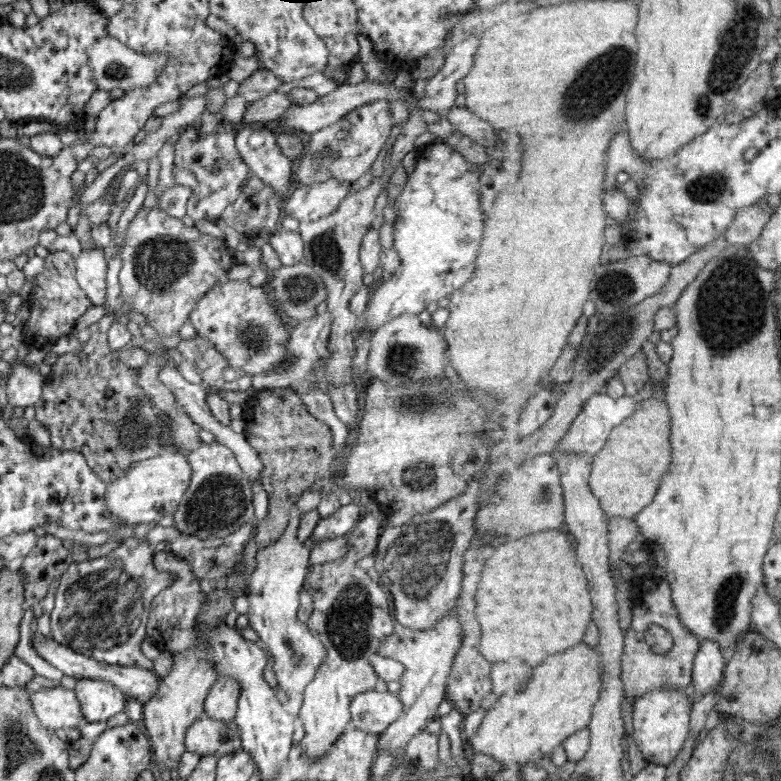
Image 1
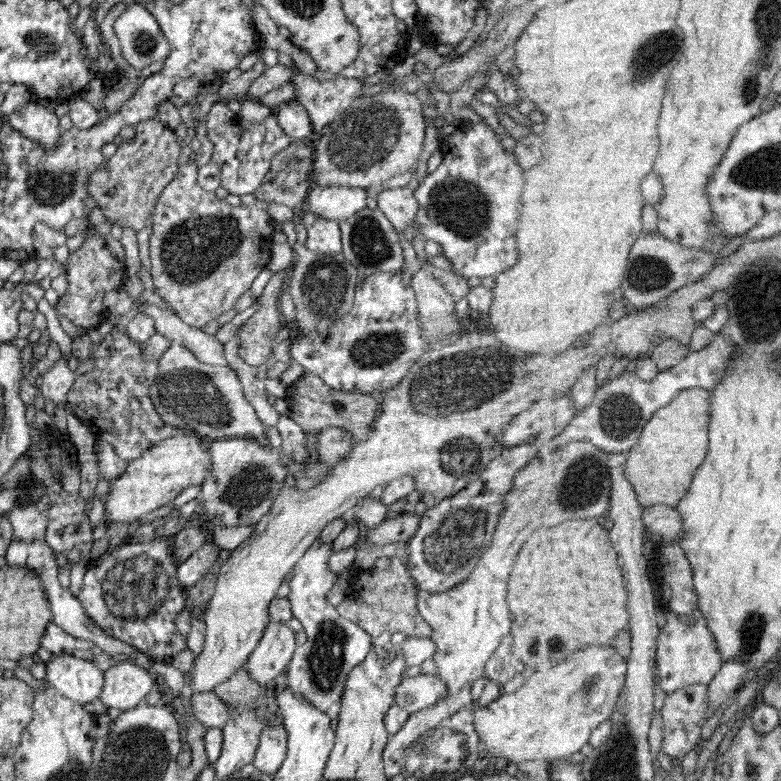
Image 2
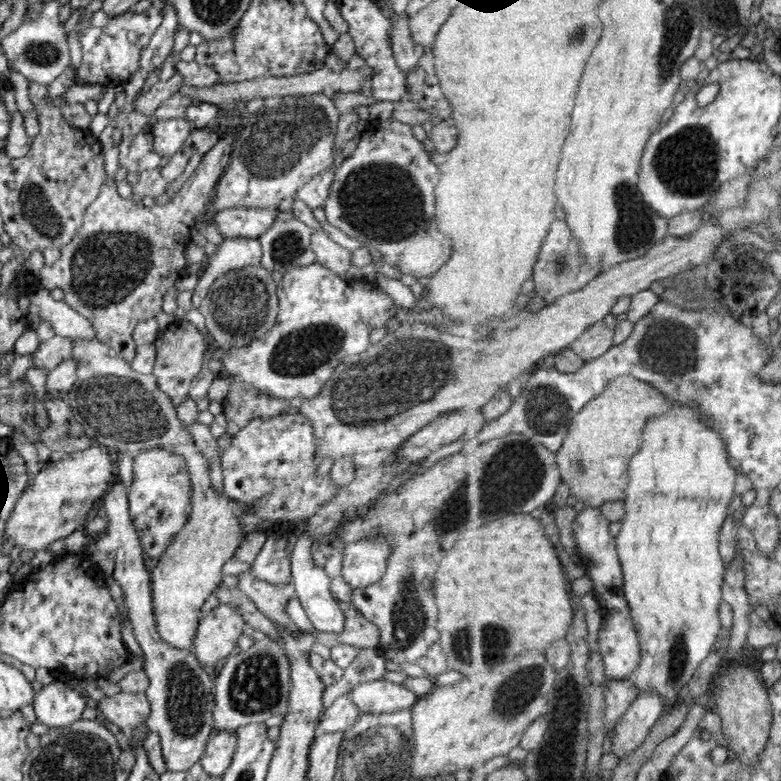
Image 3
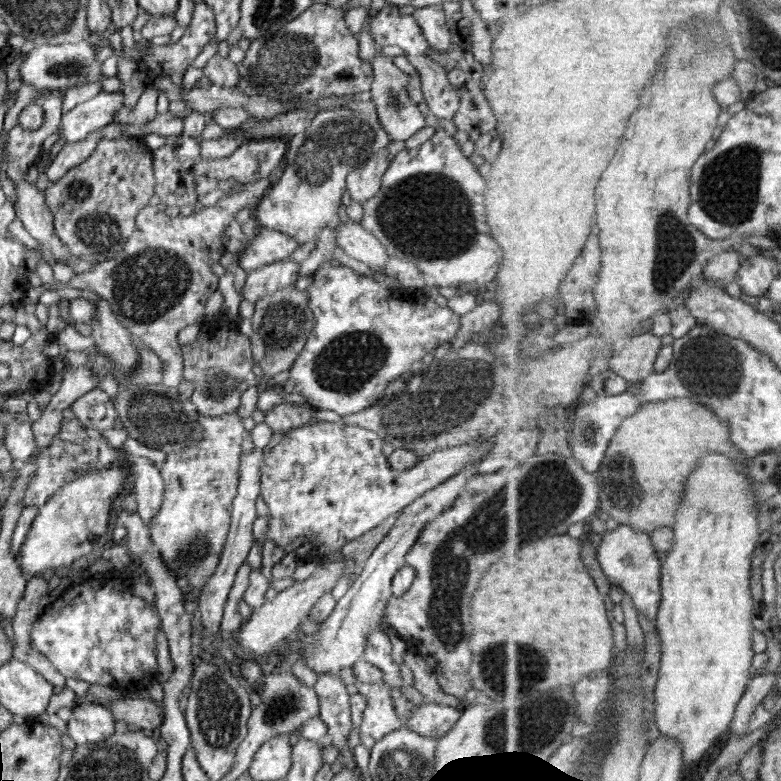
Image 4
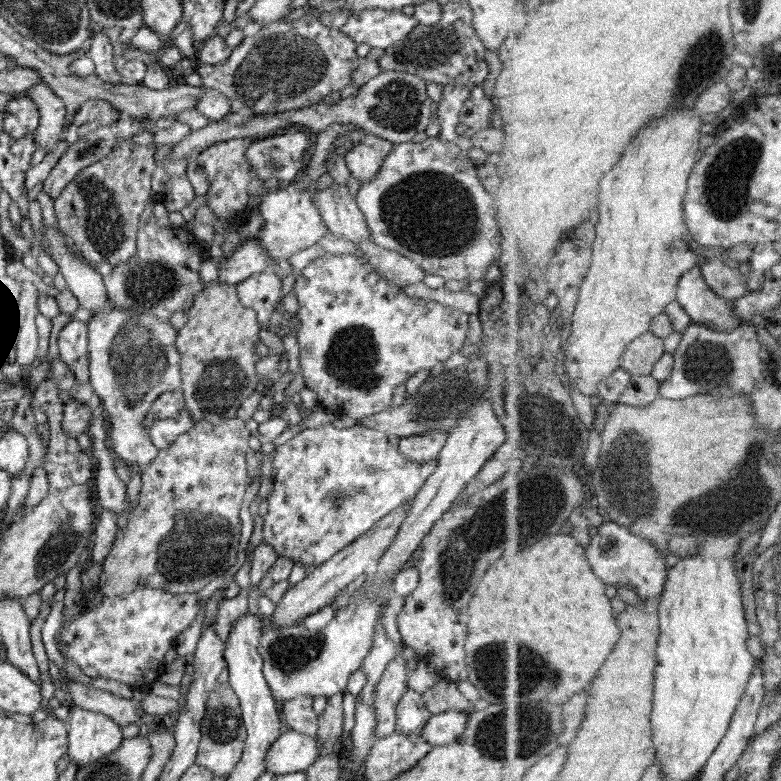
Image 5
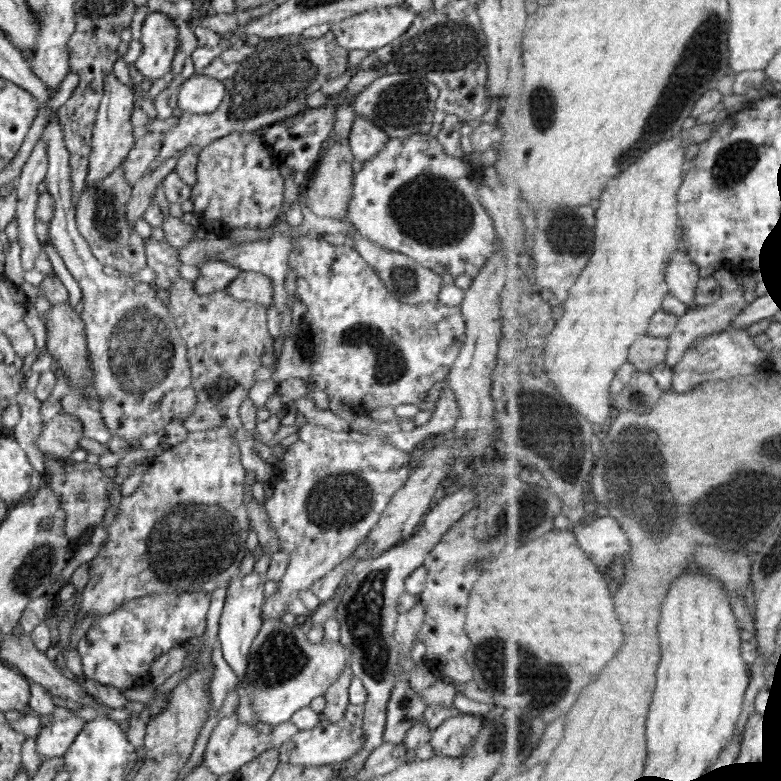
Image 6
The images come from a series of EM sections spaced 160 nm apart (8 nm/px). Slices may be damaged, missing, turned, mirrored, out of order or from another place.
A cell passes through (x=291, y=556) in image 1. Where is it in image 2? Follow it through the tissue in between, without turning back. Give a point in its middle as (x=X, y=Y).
(x=331, y=647)

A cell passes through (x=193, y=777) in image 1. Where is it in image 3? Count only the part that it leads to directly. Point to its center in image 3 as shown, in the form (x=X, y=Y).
(x=181, y=694)

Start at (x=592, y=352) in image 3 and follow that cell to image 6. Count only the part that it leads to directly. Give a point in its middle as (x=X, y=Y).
(x=650, y=352)

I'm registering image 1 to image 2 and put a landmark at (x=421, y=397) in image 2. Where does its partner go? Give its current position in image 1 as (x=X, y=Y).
(x=386, y=414)

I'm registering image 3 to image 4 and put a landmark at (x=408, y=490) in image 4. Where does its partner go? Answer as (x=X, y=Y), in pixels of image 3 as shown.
(x=369, y=473)

